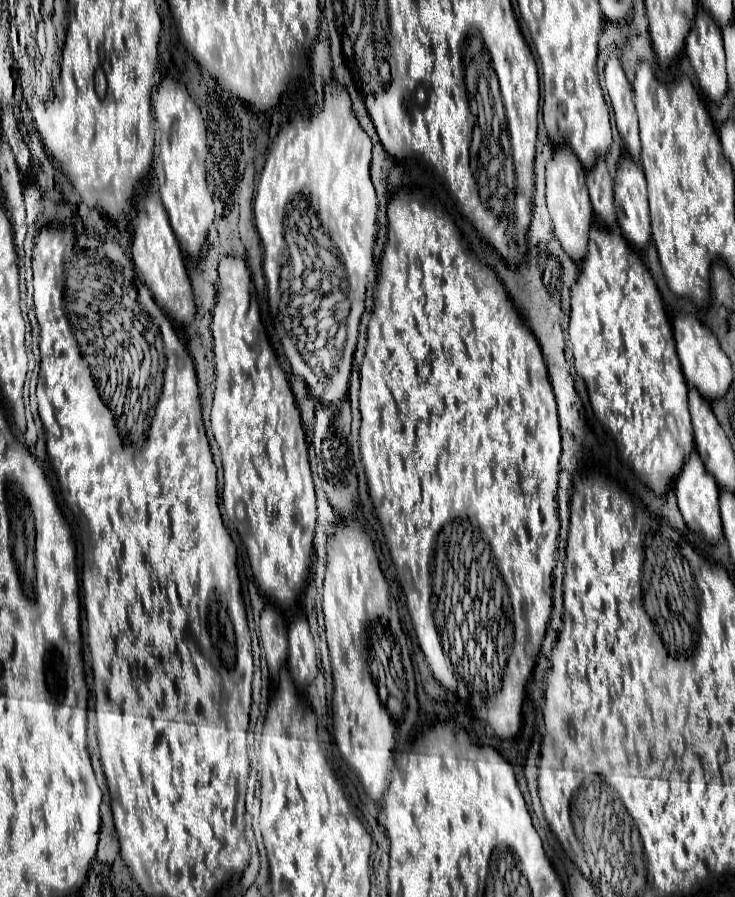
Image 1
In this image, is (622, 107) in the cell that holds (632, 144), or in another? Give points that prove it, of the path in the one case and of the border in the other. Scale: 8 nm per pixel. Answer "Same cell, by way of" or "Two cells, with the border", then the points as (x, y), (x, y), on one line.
Same cell, by way of (633, 130)

